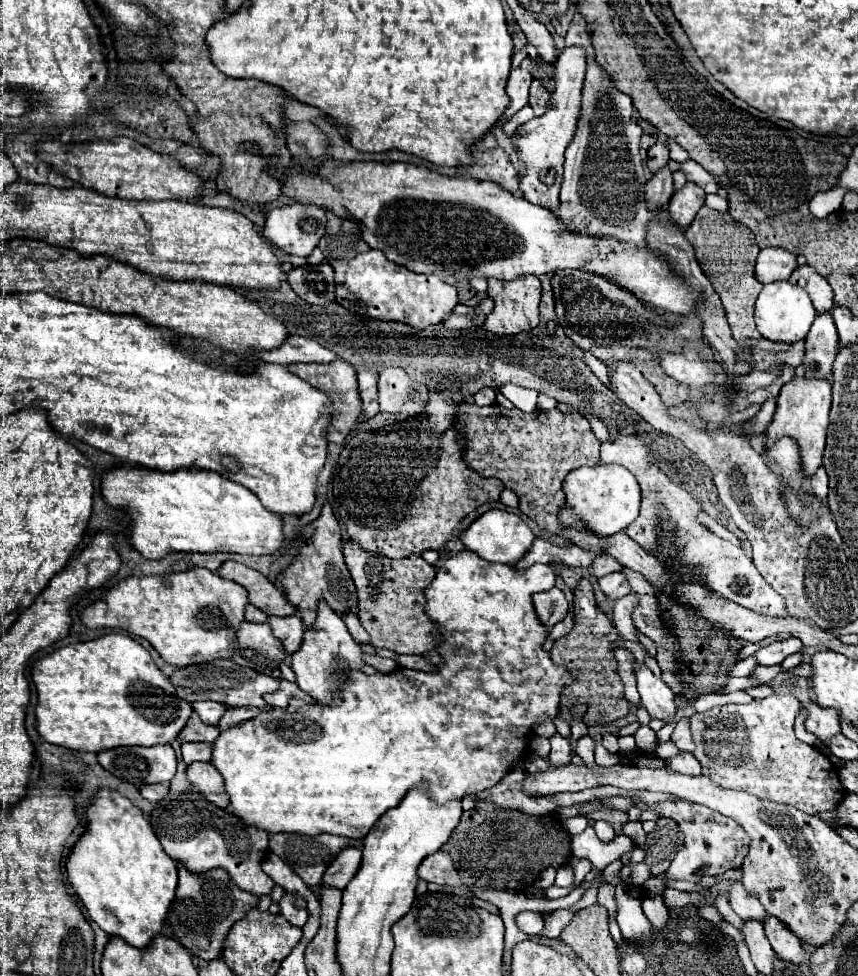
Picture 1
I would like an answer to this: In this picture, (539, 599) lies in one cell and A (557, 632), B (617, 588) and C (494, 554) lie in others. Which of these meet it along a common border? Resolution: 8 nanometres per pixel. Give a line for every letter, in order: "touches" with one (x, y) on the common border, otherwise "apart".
A: touches (560, 619)
B: apart
C: apart

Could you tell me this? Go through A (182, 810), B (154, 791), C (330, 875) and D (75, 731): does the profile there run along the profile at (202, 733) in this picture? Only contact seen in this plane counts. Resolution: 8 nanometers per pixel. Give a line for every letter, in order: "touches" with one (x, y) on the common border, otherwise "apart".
A: apart
B: apart
C: apart
D: touches (184, 725)

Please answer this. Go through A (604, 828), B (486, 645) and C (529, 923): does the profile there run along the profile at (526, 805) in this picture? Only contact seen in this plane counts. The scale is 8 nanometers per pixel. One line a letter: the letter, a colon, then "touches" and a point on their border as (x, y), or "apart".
A: apart
B: touches (494, 785)
C: apart

